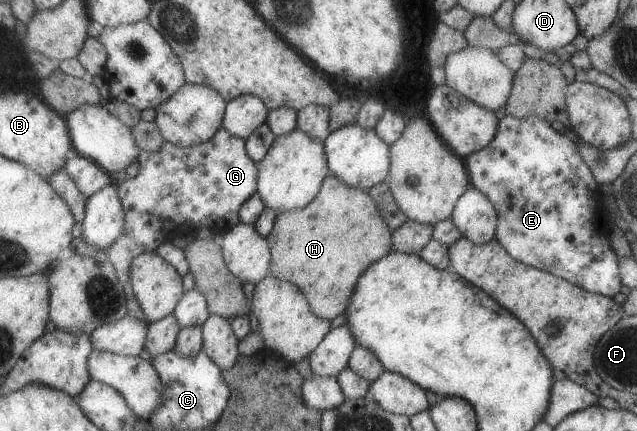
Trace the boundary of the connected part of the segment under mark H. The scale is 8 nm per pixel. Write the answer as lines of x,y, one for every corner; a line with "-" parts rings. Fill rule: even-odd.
327,175
323,178
317,195
305,207
276,215
273,229
266,237
270,251
270,275
295,285
305,296
311,313
330,321
344,313
348,297
363,269
371,261
377,261
391,252
391,238
389,228
366,191
349,187
335,176
-
345,223
347,227
367,227
361,229
357,237
351,237
351,247
347,251
347,273
345,255
339,253
339,235
345,233

